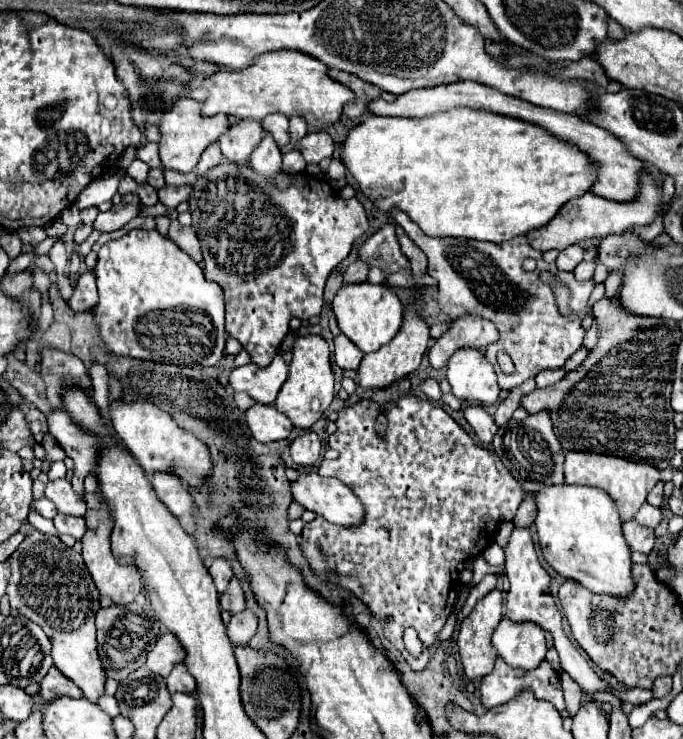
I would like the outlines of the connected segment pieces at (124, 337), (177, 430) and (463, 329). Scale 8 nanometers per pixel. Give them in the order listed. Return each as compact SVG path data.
M134 228L122 238L106 242L98 252L98 264L94 272L100 292L94 318L110 352L138 360L198 368L214 366L224 356L224 342L228 334L224 330L222 288L214 282L208 282L202 274L202 268L158 230Z
M114 402L110 406L112 426L130 454L138 460L138 464L146 470L146 474L154 472L172 472L182 478L188 486L200 486L212 476L212 460L208 446L196 438L192 432L182 430L168 412L148 404L148 402Z
M468 314L464 318L458 318L456 322L450 322L450 328L430 346L428 358L430 358L432 368L438 370L448 362L454 350L462 346L484 350L488 344L496 340L498 340L498 330L492 322L484 318L472 318Z

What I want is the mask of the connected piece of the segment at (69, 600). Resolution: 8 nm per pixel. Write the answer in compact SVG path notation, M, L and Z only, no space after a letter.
M24 522L22 528L28 530L28 536L10 556L12 576L6 590L10 606L46 632L52 642L50 654L54 658L54 666L82 690L84 698L98 702L106 684L106 674L96 650L94 626L96 612L100 610L100 592L96 590L96 584L78 552L62 544L58 536L46 536L28 522Z

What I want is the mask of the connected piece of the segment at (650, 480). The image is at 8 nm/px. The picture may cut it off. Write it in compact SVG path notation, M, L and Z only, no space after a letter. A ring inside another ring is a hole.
M570 451L565 454L564 481L567 484L584 486L596 486L610 494L610 498L616 502L622 522L628 522L634 518L638 508L646 502L648 492L656 486L660 472L654 466L648 466L644 462L630 462L624 458L612 458L606 454L593 452Z

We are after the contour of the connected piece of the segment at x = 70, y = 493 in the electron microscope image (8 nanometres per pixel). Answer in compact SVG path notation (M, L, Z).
M50 480L46 486L46 498L52 500L62 514L84 516L86 512L86 502L74 492L68 480Z

